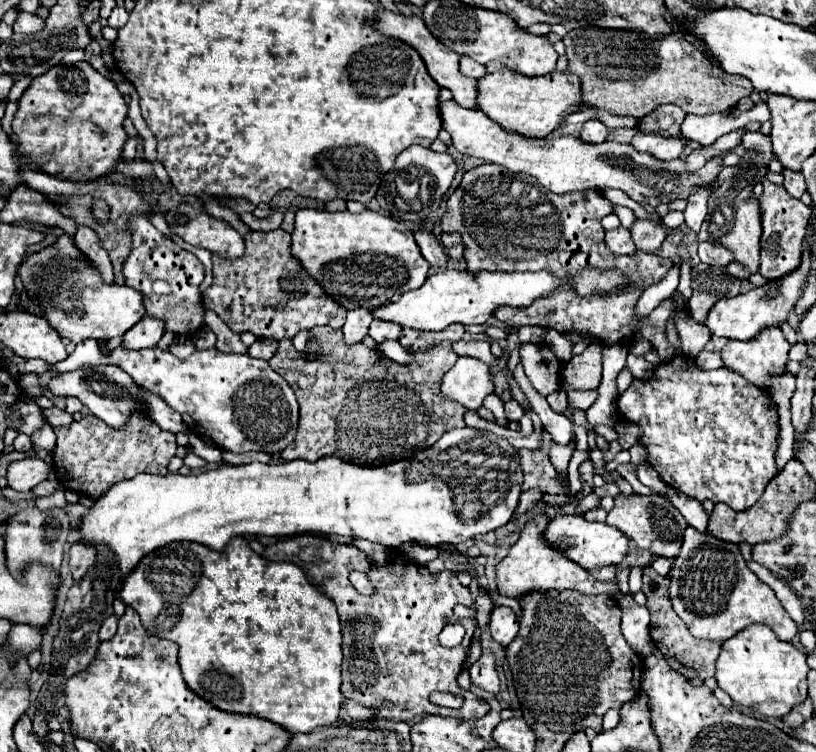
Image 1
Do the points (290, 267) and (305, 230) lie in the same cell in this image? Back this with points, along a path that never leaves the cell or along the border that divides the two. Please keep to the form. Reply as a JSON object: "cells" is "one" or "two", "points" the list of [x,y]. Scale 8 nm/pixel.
{"cells":"two","points":[[291,233],[291,253],[301,261],[301,265],[318,281],[318,284],[322,285],[326,294],[347,311]]}

